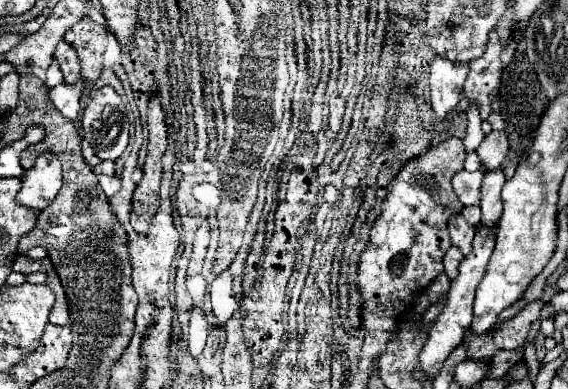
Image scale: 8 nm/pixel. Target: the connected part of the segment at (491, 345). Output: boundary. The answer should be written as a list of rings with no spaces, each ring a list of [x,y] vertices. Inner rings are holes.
[[[542,300],[530,302],[520,314],[510,320],[504,320],[500,326],[490,328],[484,334],[474,334],[472,330],[464,332],[466,344],[466,360],[488,360],[492,362],[498,350],[518,350],[526,344],[530,326],[538,320],[544,308]]]

